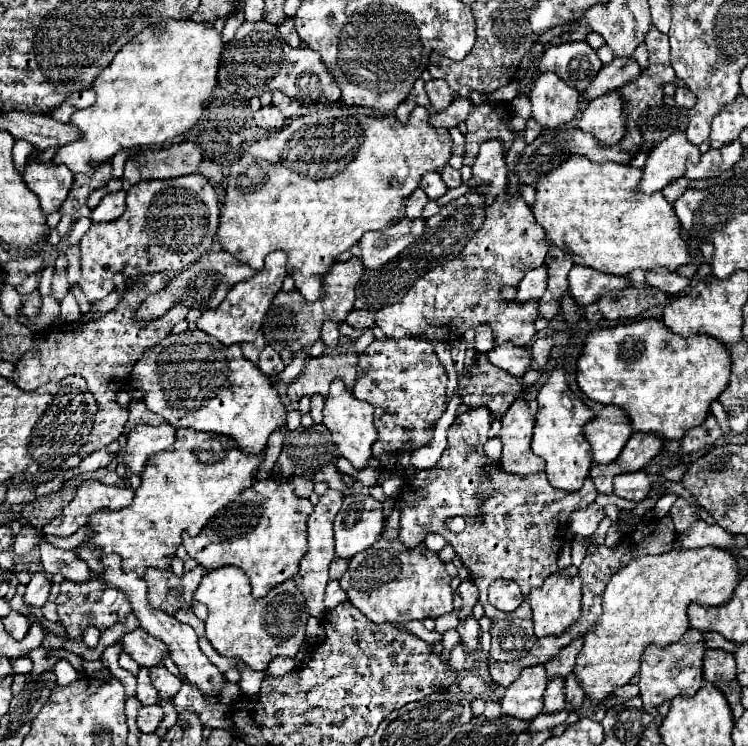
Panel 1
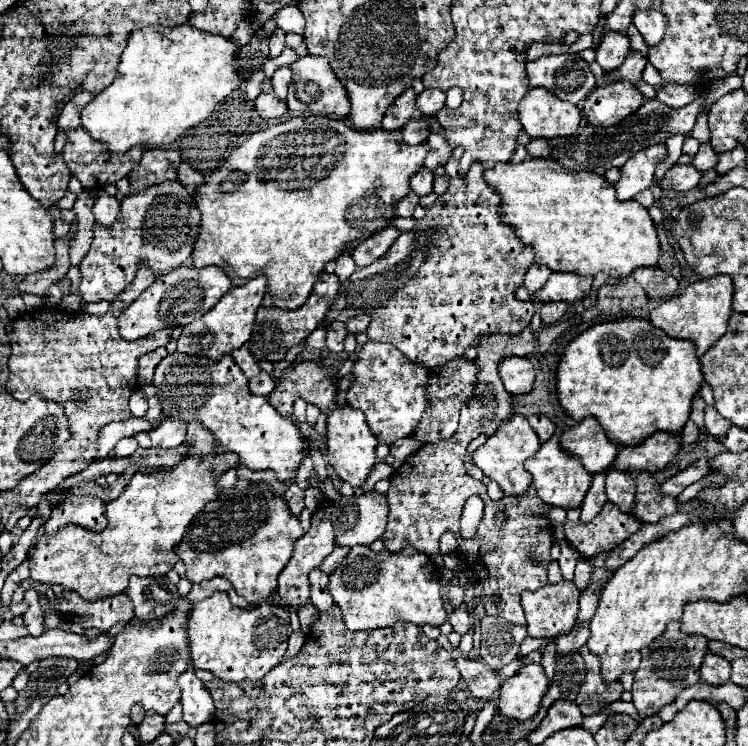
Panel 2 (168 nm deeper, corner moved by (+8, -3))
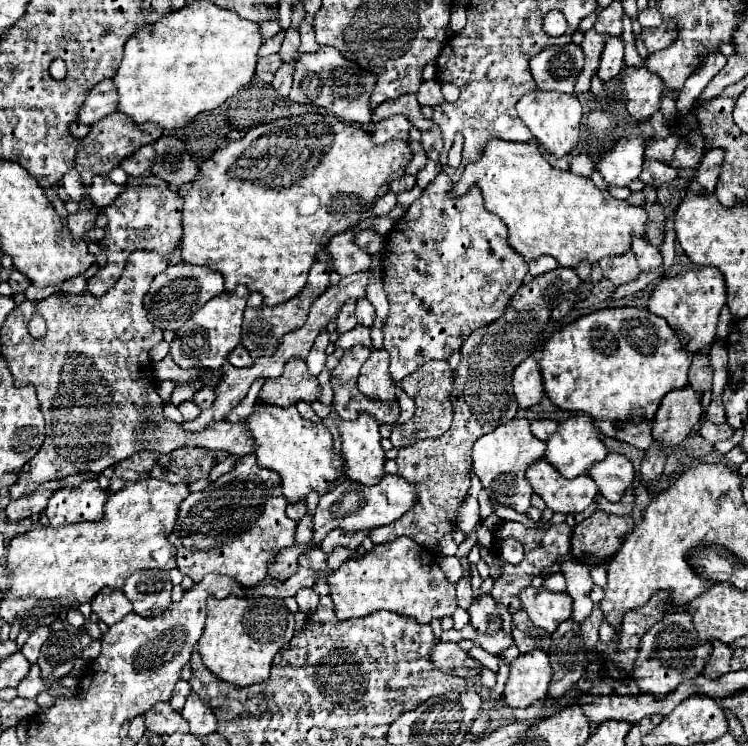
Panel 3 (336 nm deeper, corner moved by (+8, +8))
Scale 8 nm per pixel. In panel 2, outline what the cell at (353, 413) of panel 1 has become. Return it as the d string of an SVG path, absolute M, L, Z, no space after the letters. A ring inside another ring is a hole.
M338 406L328 416L328 464L340 476L342 482L352 486L364 486L376 464L376 436L368 428L364 414L352 406Z

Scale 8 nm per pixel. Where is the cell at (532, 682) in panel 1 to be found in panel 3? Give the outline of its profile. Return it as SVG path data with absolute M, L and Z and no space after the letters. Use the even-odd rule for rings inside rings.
M540 649L520 655L510 665L510 677L504 689L504 701L510 707L528 707L548 693L552 669L548 655Z

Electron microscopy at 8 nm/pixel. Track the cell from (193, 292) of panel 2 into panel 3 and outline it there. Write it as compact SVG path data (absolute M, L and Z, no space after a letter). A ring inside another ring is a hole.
M172 263L166 271L158 273L150 285L150 291L144 295L144 309L148 313L150 323L160 329L176 331L192 313L196 313L202 305L206 305L212 297L224 291L224 277L212 269L188 263Z

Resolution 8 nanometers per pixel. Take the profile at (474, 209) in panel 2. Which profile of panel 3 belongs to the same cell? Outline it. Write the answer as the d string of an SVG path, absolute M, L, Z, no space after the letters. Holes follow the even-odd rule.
M442 171L422 191L410 209L396 221L388 233L388 265L384 265L384 291L390 303L390 313L382 325L384 347L390 353L390 375L400 381L430 359L450 359L462 347L466 337L496 321L508 309L508 301L522 285L528 273L528 263L520 259L516 249L508 247L508 227L500 217L488 213L480 189L472 185L466 195L452 195L454 181Z

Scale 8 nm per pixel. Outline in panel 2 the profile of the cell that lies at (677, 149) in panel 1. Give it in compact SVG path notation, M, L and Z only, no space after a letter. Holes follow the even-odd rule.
M662 144L644 148L644 152L636 152L632 158L628 158L626 164L620 168L620 180L614 184L618 200L630 200L638 192L650 188L656 164L664 158L666 146Z

